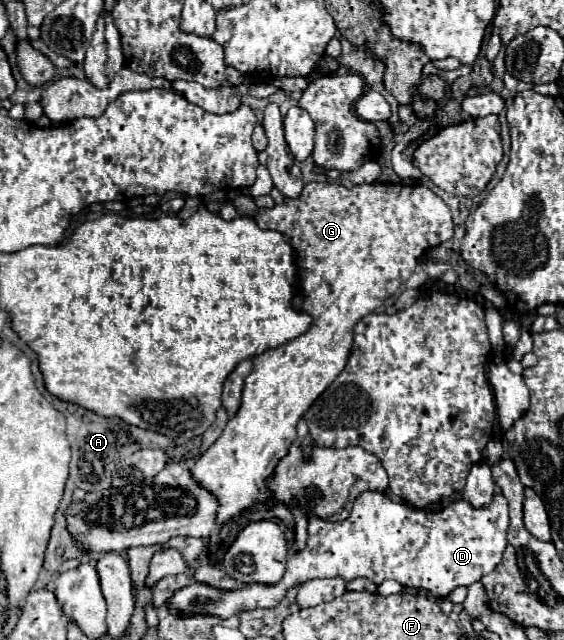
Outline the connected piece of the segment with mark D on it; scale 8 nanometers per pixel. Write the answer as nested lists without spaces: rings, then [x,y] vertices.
[[[363,492],[355,500],[353,510],[345,522],[333,524],[333,522],[325,522],[321,518],[311,518],[309,520],[309,540],[307,540],[307,546],[303,552],[295,552],[291,548],[293,530],[285,530],[285,536],[289,542],[289,560],[287,560],[285,576],[277,584],[273,584],[273,586],[245,584],[241,590],[225,592],[225,590],[219,590],[213,586],[193,582],[191,586],[181,588],[173,594],[173,598],[169,600],[169,608],[175,612],[181,612],[185,616],[211,614],[211,616],[219,616],[219,618],[229,618],[229,616],[239,614],[241,610],[249,610],[249,608],[275,608],[291,586],[313,580],[313,578],[333,578],[333,576],[341,576],[347,582],[353,578],[365,576],[375,584],[381,584],[385,580],[397,580],[405,588],[425,588],[435,598],[445,598],[457,586],[471,586],[473,582],[479,582],[483,574],[495,570],[495,566],[501,562],[505,546],[507,546],[507,526],[509,526],[509,514],[507,514],[507,500],[503,494],[497,494],[493,498],[493,502],[481,510],[473,508],[465,500],[457,500],[439,512],[429,512],[429,510],[411,508],[403,502],[393,502],[391,498],[387,498],[387,494]]]

